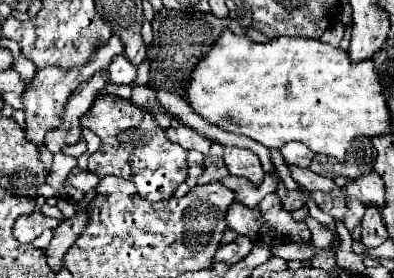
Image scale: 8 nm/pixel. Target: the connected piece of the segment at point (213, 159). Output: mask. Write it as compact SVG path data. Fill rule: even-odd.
M212 141L210 153L204 157L204 173L198 177L198 183L210 183L210 181L220 181L228 177L230 171L222 161L222 145L218 141Z

